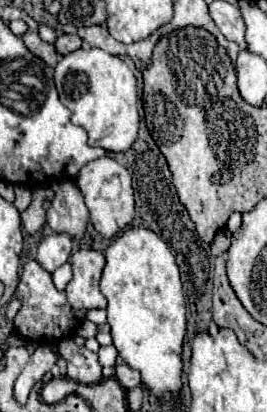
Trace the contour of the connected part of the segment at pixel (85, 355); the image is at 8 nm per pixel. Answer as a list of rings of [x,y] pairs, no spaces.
[[[65,337],[57,347],[59,355],[67,361],[67,377],[85,385],[95,385],[103,381],[103,367],[99,365],[97,353],[91,353],[87,347],[77,347],[73,339]]]

